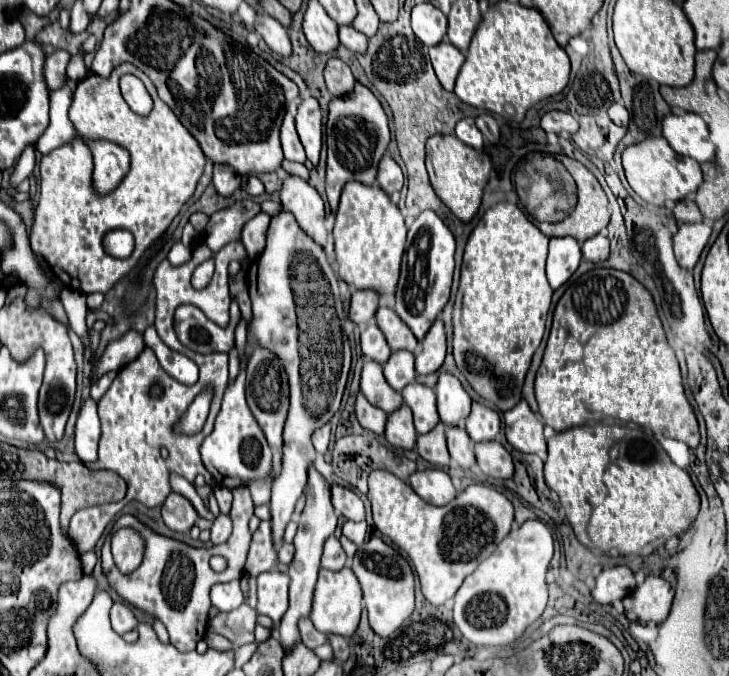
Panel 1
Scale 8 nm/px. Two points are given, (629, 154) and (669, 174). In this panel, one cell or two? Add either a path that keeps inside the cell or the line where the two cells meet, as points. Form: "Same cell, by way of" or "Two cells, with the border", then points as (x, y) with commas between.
Same cell, by way of (673, 171)

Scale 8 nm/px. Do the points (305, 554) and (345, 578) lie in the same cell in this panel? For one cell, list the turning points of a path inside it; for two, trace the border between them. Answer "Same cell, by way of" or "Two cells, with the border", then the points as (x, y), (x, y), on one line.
Two cells, with the border (310, 616), (310, 610), (313, 602), (313, 593), (315, 590), (315, 585), (318, 579), (318, 572), (320, 568)

